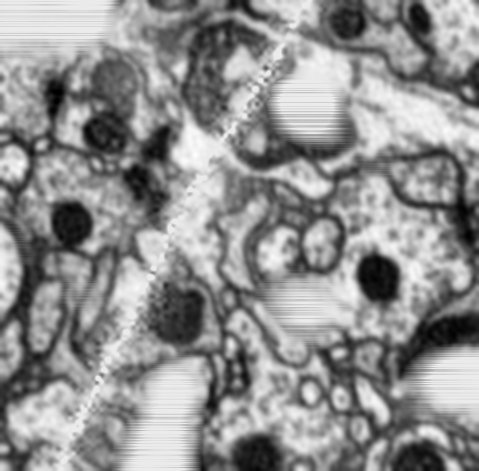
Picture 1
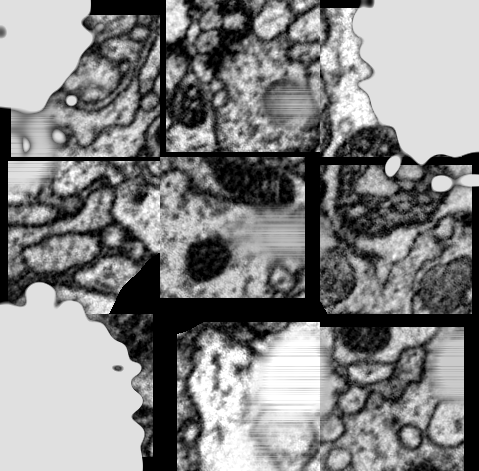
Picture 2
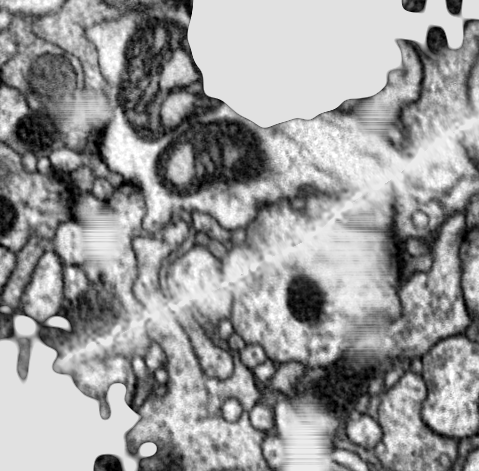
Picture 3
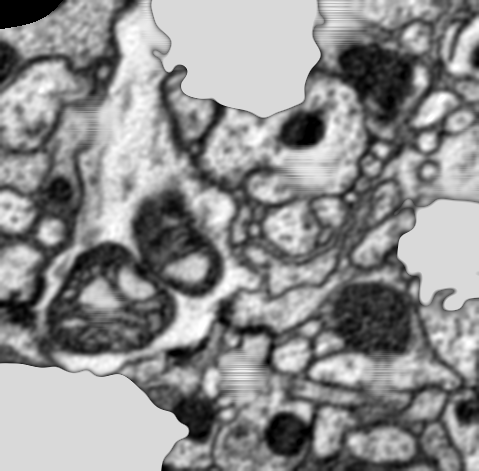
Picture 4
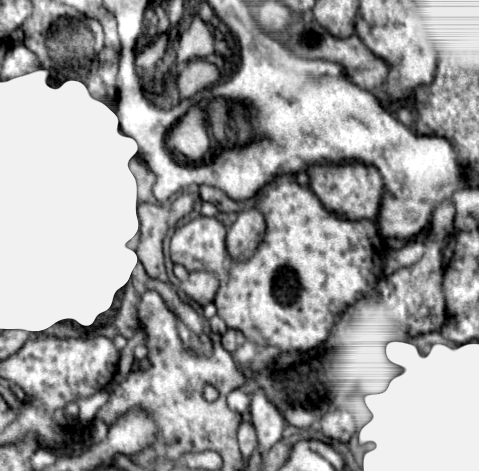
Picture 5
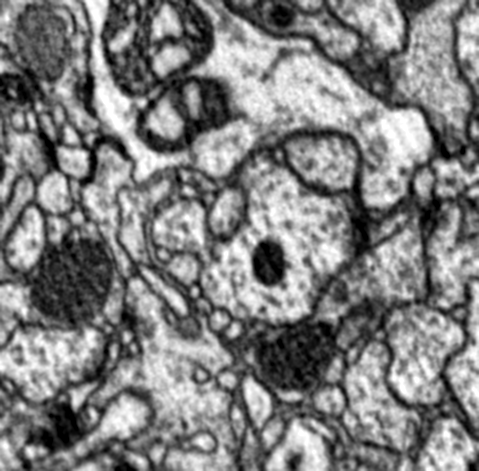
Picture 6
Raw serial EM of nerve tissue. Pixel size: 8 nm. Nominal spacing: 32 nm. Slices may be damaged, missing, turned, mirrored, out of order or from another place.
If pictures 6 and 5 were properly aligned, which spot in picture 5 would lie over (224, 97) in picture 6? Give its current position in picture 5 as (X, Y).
(250, 117)

